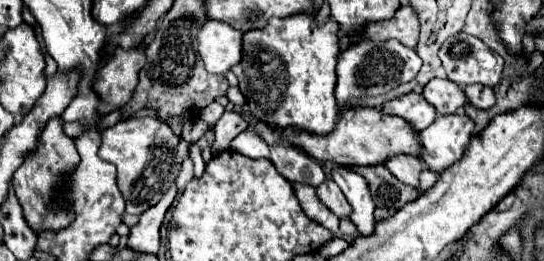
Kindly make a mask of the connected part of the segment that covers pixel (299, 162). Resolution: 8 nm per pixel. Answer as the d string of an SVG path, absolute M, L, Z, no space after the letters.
M270 145L270 161L290 183L318 187L326 179L320 163L308 159L308 155L288 145Z

